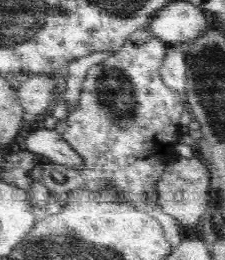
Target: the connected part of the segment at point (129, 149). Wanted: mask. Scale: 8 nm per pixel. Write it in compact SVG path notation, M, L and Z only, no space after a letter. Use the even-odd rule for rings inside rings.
M146 28L136 30L127 42L102 63L93 65L84 75L83 86L79 94L79 104L65 120L59 120L56 132L81 157L80 167L56 166L42 163L42 183L57 198L60 206L67 207L71 190L91 190L93 192L116 192L121 201L146 214L159 209L155 184L163 176L168 165L175 159L174 147L182 137L179 124L181 116L188 109L184 94L169 89L160 76L163 58L169 45L157 38Z

